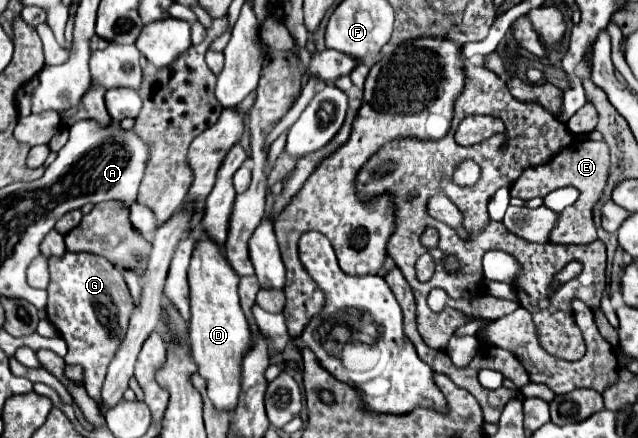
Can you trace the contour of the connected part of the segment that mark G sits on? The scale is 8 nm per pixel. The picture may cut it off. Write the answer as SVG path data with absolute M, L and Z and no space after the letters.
M65 252L63 256L51 256L49 272L51 272L51 282L47 286L47 292L49 292L47 318L59 330L61 338L69 346L65 362L81 364L85 368L87 394L93 400L97 400L97 396L101 394L101 384L105 380L105 368L109 366L109 360L113 358L113 352L117 352L117 344L121 344L121 336L125 336L129 316L135 308L133 298L123 280L123 274L107 258L91 254L91 252Z

